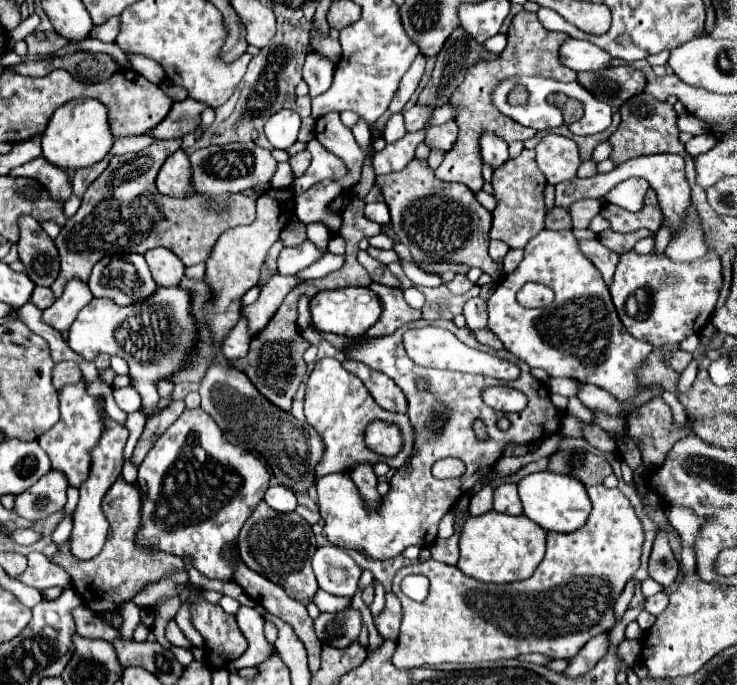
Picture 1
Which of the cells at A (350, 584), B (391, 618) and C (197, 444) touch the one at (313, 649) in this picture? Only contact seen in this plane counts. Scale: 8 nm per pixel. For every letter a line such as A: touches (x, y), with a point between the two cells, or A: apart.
A: apart
B: apart
C: touches (233, 561)

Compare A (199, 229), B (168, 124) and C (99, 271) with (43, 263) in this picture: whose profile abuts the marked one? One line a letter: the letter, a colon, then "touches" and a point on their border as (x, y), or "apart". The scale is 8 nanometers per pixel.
A: touches (59, 264)
B: apart
C: apart

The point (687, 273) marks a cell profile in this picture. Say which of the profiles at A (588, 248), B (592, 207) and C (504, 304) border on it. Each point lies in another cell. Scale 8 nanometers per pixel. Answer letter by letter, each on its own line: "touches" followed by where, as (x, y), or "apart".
A: touches (614, 271)
B: apart
C: touches (622, 321)

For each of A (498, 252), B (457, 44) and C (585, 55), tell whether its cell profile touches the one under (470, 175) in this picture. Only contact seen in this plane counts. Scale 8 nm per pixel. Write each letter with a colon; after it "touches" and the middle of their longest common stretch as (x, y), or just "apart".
A: apart
B: touches (466, 73)
C: touches (563, 62)

